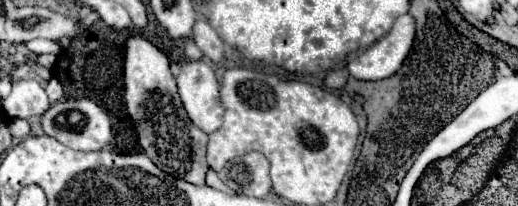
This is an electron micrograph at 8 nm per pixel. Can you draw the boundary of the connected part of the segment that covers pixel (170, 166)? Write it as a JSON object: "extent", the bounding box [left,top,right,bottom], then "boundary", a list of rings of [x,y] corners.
{"extent":[125,36,209,186],"boundary":[[[133,36],[125,44],[125,104],[135,122],[139,144],[155,166],[173,178],[203,186],[209,170],[205,160],[207,134],[189,120],[177,94],[175,78],[169,72],[167,56],[141,36]]]}

